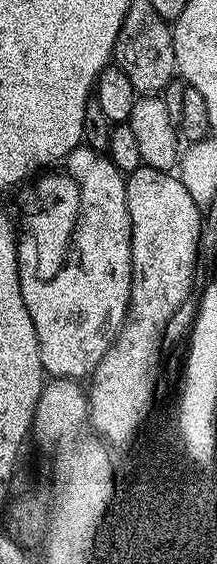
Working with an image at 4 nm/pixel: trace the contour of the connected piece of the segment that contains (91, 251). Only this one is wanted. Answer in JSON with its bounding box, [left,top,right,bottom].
[21,145,132,381]

